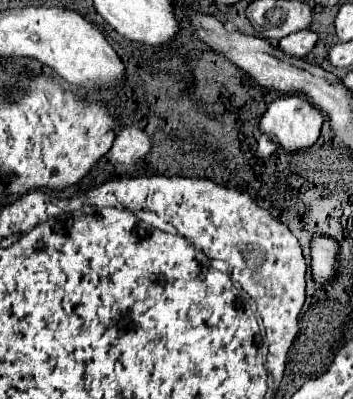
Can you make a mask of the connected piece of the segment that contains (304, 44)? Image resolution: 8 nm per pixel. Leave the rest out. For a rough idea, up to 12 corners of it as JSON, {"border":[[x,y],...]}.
{"border":[[298,31],[280,39],[278,49],[292,57],[306,57],[318,35]]}

